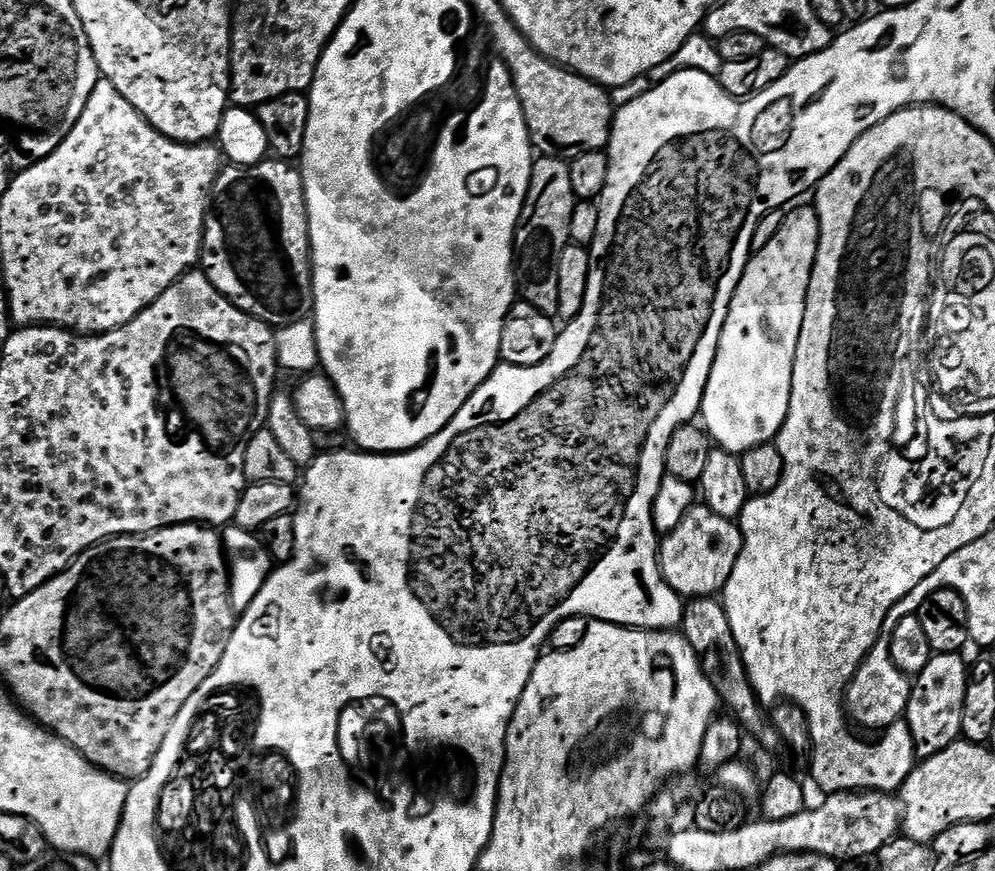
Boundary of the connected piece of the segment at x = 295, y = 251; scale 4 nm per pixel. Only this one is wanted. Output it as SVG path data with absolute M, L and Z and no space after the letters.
M265 158L255 168L228 166L212 187L208 217L204 219L202 271L208 280L238 310L272 325L284 328L313 315L312 247L304 180L295 163L279 158Z

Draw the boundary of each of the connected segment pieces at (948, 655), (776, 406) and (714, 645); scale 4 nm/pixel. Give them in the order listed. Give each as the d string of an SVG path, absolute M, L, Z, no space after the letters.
M958 652L935 653L930 658L930 662L926 662L926 670L922 670L922 674L918 674L912 680L910 702L906 706L902 720L908 725L910 734L914 738L916 754L920 760L925 760L942 750L946 750L946 746L955 744L957 740L961 739L962 710L966 707L966 686L968 685L970 671L969 661L964 661L964 658Z
M815 207L795 208L785 215L782 226L778 226L778 234L770 238L770 243L762 250L752 253L734 290L734 298L730 302L730 310L722 326L714 366L706 382L700 412L703 427L708 435L725 452L743 454L754 446L773 443L790 410L794 354L798 350L798 334L802 334L806 294L820 245L820 215Z
M697 596L689 599L684 606L684 616L680 619L679 627L682 635L687 638L692 647L692 654L700 661L709 684L714 686L717 701L724 704L733 720L744 729L749 737L752 736L768 752L781 751L780 735L766 715L765 705L757 698L744 661L740 659L740 647L734 638L734 630L730 630L730 618L726 614L723 603L716 596Z

